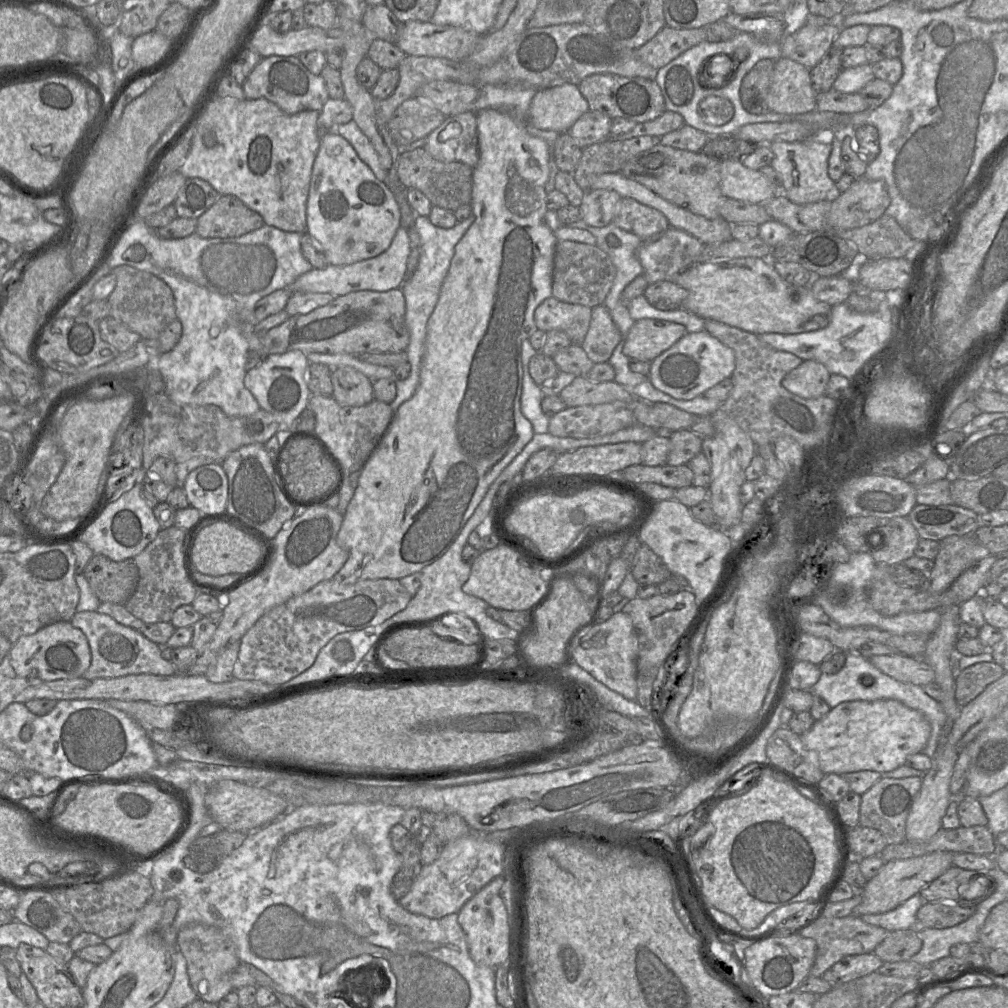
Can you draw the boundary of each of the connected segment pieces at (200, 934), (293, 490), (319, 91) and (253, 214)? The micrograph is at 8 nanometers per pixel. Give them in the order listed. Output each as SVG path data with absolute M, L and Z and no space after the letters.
M199 923L187 925L178 931L177 945L186 959L190 984L199 999L217 1004L234 990L230 975L241 962L236 946L220 928Z
M292 439L280 456L280 468L291 495L307 500L329 491L337 472L311 439Z
M297 56L262 58L242 85L246 99L266 98L287 114L303 110L321 111L329 94L322 76L311 73Z
M221 195L205 213L197 218L196 233L203 238L239 237L264 225L262 216L234 195Z

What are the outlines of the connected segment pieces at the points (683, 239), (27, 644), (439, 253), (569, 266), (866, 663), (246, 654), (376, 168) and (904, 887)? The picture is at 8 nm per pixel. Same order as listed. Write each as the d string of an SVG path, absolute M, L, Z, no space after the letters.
M669 227L663 232L662 237L644 243L637 249L637 258L641 263L644 273L636 277L622 292L621 297L624 302L629 302L634 298L643 295L648 285L665 280L674 280L682 271L688 269L698 261L705 244L696 237L690 235L684 230Z
M70 622L47 625L34 634L20 637L9 651L10 663L21 678L44 681L82 677L91 664L91 652L85 634Z
M471 214L465 220L457 222L452 228L444 229L434 226L428 216L415 215L415 229L420 238L420 256L415 271L401 286L406 305L405 323L410 335L409 343L405 350L407 362L410 365L410 373L404 380L396 381L396 397L390 403L392 404L393 413L397 411L402 403L414 395L418 387L428 319L438 302L441 286L454 255L455 245L474 221L475 217Z
M568 240L557 241L552 277L552 296L556 299L590 308L603 305L615 276L616 268L611 259L596 245Z
M855 651L846 652L845 665L839 672L835 674L822 673L818 682L813 685L811 689L802 691L810 691L813 696L819 696L831 709L847 701L893 699L903 703L909 708L921 712L931 724L931 735L926 747L922 751L923 754L930 758L934 757L939 743L941 743L943 739L943 726L947 721L947 715L941 703L928 696L922 686L895 680L872 665L868 658Z
M334 579L322 581L307 592L293 597L263 615L240 640L233 678L282 684L306 671L313 665L320 650L336 635L383 623L404 610L412 596L398 579L362 580L341 584Z
M354 120L340 124L334 130L351 144L358 157L372 170L376 178L386 181L387 173L381 165L378 153Z
M937 851L909 859L885 862L879 872L867 880L861 893L861 903L855 908L855 915L880 914L891 911L941 876L953 865L955 853Z

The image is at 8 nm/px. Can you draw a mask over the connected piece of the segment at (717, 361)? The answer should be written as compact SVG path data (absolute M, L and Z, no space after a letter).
M706 330L687 333L650 363L648 377L654 387L680 400L691 400L731 378L736 367L735 352Z

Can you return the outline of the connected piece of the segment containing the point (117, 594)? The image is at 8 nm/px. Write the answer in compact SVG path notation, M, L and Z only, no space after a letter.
M94 554L83 572L99 601L125 605L136 590L139 572L133 558L116 562Z

